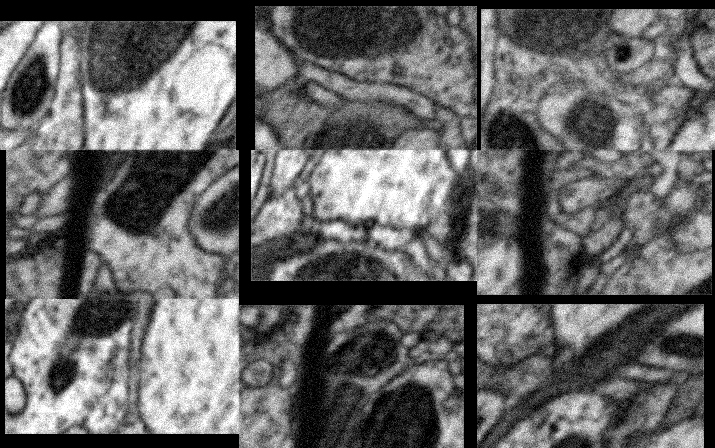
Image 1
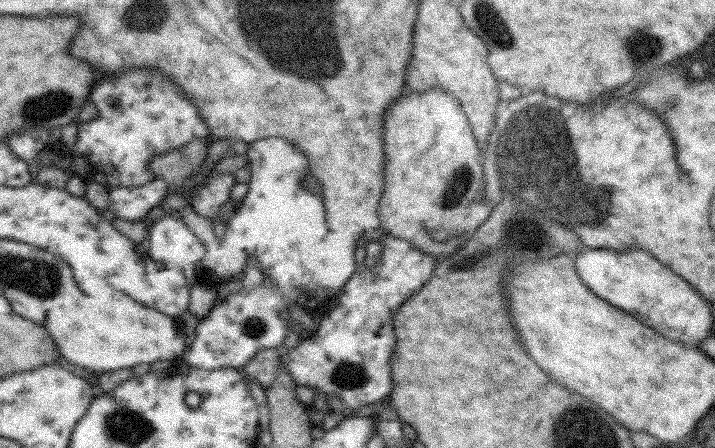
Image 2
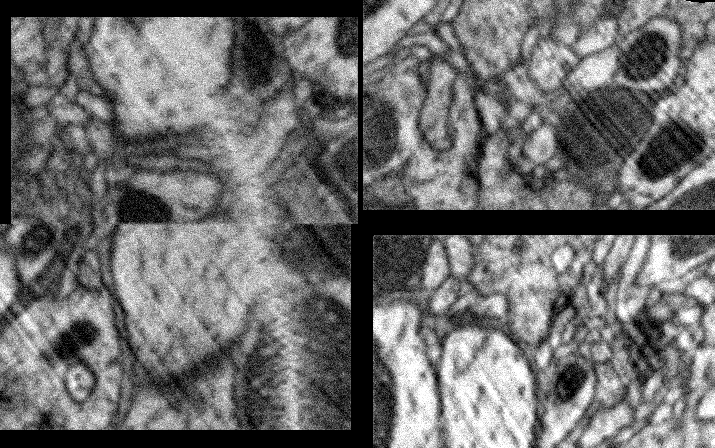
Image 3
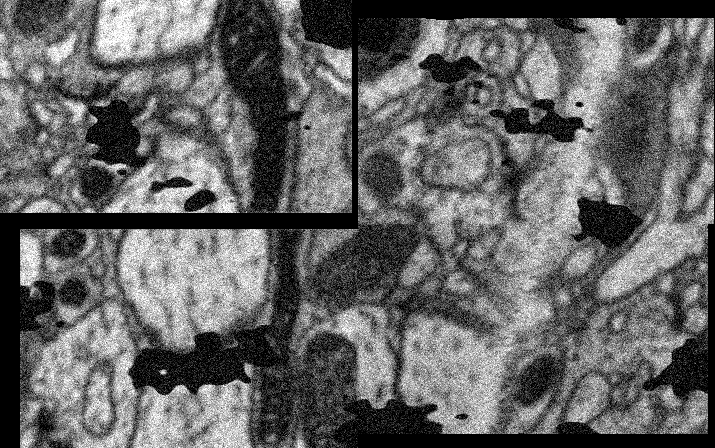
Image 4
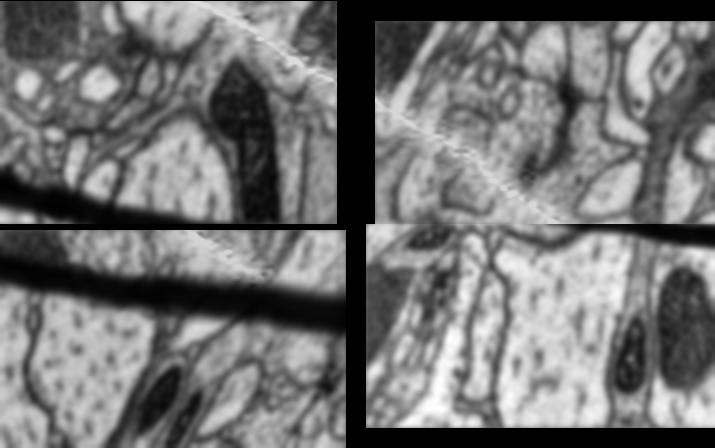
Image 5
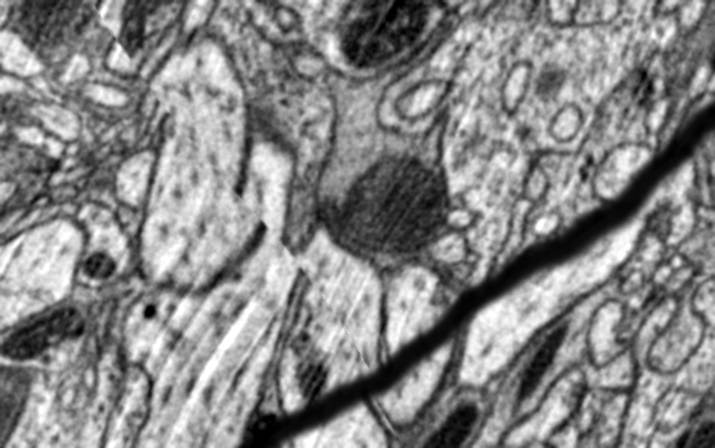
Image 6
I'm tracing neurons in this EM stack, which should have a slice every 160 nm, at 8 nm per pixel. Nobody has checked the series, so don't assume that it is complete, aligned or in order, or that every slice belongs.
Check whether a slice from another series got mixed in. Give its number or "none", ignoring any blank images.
2

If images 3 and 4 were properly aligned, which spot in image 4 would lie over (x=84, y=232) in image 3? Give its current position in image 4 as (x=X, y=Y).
(x=99, y=247)

